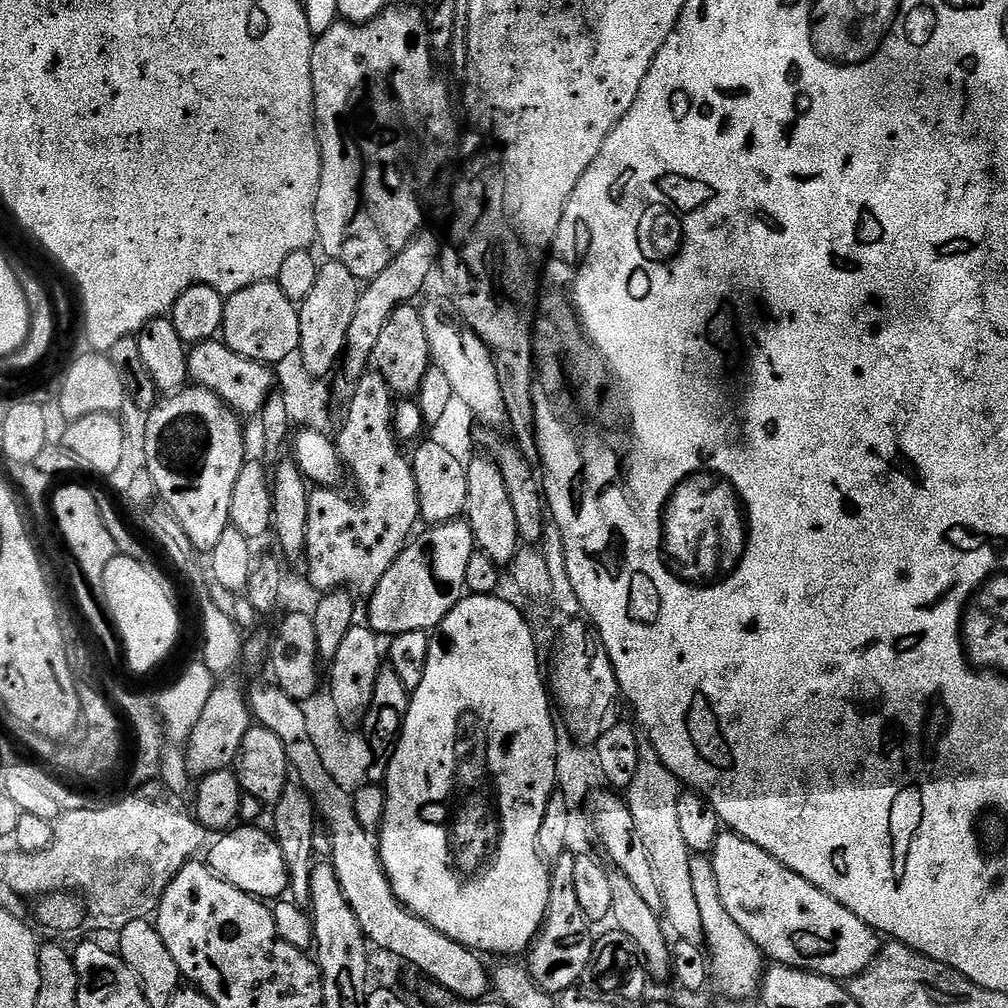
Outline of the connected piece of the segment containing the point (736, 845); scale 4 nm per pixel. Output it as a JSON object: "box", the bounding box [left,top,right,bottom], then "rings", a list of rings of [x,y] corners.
{"box":[710,830,882,982],"rings":[[[724,830],[716,839],[710,859],[726,914],[746,930],[769,961],[847,982],[865,972],[880,955],[882,940],[873,928],[850,914],[846,906],[834,902],[830,894],[782,866],[762,846],[746,842],[737,832]]]}

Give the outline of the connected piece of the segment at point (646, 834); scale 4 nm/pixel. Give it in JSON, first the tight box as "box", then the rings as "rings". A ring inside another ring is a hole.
{"box":[626,734,703,945],"rings":[[[647,734],[638,735],[638,770],[634,773],[634,782],[630,782],[626,790],[630,814],[634,814],[634,827],[646,846],[647,857],[653,866],[654,881],[662,894],[662,916],[667,927],[671,931],[673,928],[679,939],[703,945],[702,918],[690,878],[690,862],[694,853],[686,846],[682,830],[678,826],[678,798],[681,791],[680,781],[668,769],[666,762],[658,758],[658,750],[654,750]]]}

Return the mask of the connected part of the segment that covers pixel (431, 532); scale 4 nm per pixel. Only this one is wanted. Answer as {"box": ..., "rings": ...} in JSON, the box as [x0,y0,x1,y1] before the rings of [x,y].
{"box":[367,519,477,638],"rings":[[[467,519],[451,520],[445,524],[429,527],[428,532],[421,531],[416,539],[405,547],[402,555],[396,559],[394,566],[386,570],[382,582],[371,594],[368,604],[367,627],[384,638],[391,638],[398,634],[406,634],[406,630],[434,630],[454,610],[454,606],[466,595],[466,566],[470,562],[473,552],[477,551],[476,539],[470,530]]]}

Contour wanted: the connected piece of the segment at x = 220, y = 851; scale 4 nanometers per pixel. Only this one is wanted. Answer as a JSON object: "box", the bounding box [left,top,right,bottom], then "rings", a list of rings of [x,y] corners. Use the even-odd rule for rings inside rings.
{"box":[206,826,288,902],"rings":[[[236,826],[217,840],[220,841],[212,849],[207,849],[206,863],[215,875],[230,882],[230,886],[238,886],[238,890],[265,902],[279,901],[288,892],[286,858],[271,831],[263,832],[260,826]]]}

